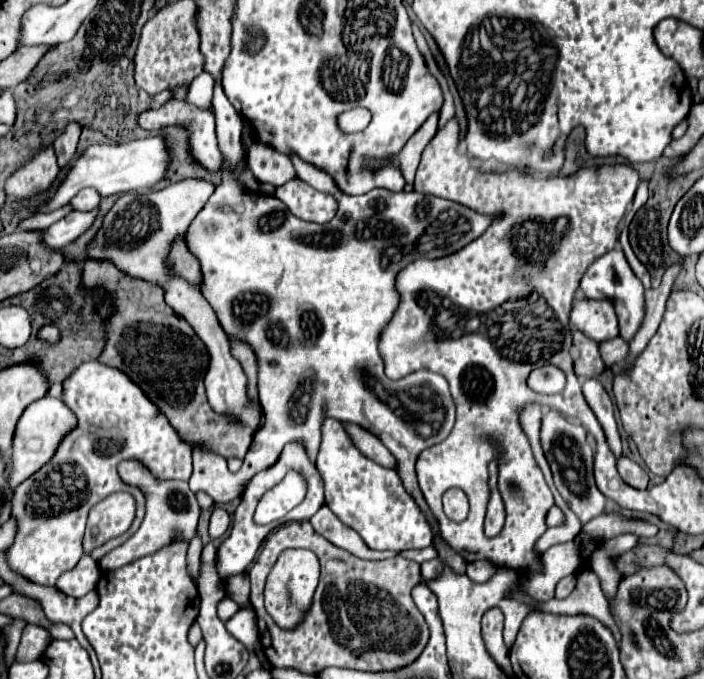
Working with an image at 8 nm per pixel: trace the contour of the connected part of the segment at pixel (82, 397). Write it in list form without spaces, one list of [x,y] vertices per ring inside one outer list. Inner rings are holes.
[[[97,360],[85,362],[63,382],[63,388],[65,388],[63,390],[63,402],[77,414],[79,424],[73,430],[73,434],[69,434],[61,442],[61,446],[59,446],[57,454],[51,458],[51,462],[47,462],[37,474],[33,474],[21,486],[15,488],[13,512],[11,514],[17,516],[19,530],[17,530],[15,542],[7,550],[9,564],[17,572],[21,572],[25,578],[29,578],[29,580],[33,580],[37,584],[43,584],[43,586],[53,586],[57,582],[57,578],[65,570],[71,570],[79,562],[79,558],[85,554],[83,552],[83,532],[85,532],[87,514],[93,508],[93,504],[101,502],[111,492],[127,490],[137,500],[137,516],[135,516],[129,532],[125,532],[123,536],[117,536],[117,538],[105,542],[103,546],[95,548],[93,550],[93,559],[99,560],[109,550],[123,544],[129,536],[135,534],[135,530],[143,522],[145,494],[143,494],[141,488],[129,486],[119,478],[117,464],[121,460],[127,460],[127,458],[139,460],[141,464],[145,464],[149,468],[149,472],[157,480],[189,480],[191,470],[193,470],[191,468],[191,446],[189,446],[189,442],[183,440],[177,434],[177,430],[169,424],[165,414],[161,414],[161,410],[145,396],[145,392],[135,382],[131,382],[127,378],[127,374],[123,374],[121,370],[117,370],[113,366],[107,366],[107,364],[101,364]]]

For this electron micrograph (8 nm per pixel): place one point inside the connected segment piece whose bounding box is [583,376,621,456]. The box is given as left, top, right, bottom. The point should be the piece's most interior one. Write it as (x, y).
(597, 398)

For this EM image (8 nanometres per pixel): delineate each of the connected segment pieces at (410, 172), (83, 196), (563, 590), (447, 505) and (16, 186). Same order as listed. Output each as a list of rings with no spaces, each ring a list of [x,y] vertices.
[[[435,112],[425,120],[425,124],[407,140],[407,144],[401,148],[399,154],[395,154],[393,158],[387,160],[387,164],[395,166],[403,176],[405,176],[406,184],[413,184],[415,180],[415,170],[419,166],[419,158],[421,152],[431,138],[433,138],[438,130],[439,112]]]
[[[93,188],[81,190],[81,192],[71,200],[73,208],[75,208],[75,210],[83,210],[83,212],[97,208],[99,202],[101,202],[101,194],[97,194],[97,190],[93,190]]]
[[[567,576],[563,578],[559,584],[557,584],[557,590],[555,590],[555,598],[565,598],[575,586],[575,576]]]
[[[449,489],[443,494],[442,503],[443,510],[449,519],[455,522],[462,522],[467,518],[469,502],[462,490]]]
[[[49,146],[39,154],[35,154],[35,158],[31,158],[11,178],[7,178],[5,192],[15,198],[35,198],[53,186],[57,174],[59,174],[59,166],[53,148]]]

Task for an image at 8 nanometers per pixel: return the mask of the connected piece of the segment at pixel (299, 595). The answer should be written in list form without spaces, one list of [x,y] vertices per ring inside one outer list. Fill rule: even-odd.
[[[289,548],[281,552],[275,566],[271,568],[265,584],[265,608],[269,615],[281,626],[281,628],[293,628],[301,618],[303,612],[309,608],[309,602],[313,598],[313,590],[317,588],[319,580],[319,560],[311,562],[311,550],[305,548]],[[307,562],[311,562],[311,568],[307,568]]]

